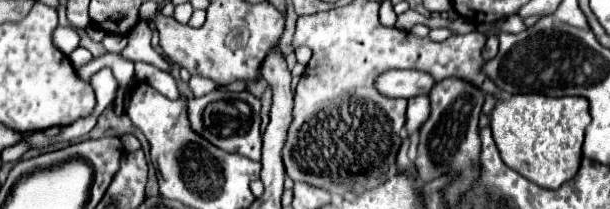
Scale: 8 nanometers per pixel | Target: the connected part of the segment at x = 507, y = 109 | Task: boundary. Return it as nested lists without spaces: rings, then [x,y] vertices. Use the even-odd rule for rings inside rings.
[[[515,94],[491,112],[491,130],[503,162],[537,186],[557,190],[569,182],[581,164],[585,126],[591,122],[585,98],[547,98],[543,94]]]

